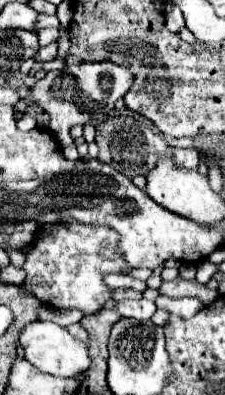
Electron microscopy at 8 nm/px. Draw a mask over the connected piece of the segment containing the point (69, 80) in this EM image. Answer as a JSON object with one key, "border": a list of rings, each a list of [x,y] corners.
{"border":[[[82,62],[76,66],[66,66],[64,70],[52,70],[42,80],[38,80],[30,96],[50,114],[50,130],[60,144],[72,144],[70,128],[74,124],[100,124],[114,110],[114,102],[122,98],[134,82],[134,76],[126,66],[114,62]]]}

